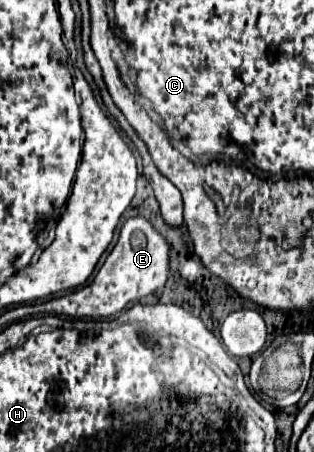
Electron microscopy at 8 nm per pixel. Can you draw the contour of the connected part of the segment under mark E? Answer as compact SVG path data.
M133 216L125 220L125 224L121 226L119 240L115 248L109 252L95 280L85 288L79 288L75 292L69 292L65 296L59 296L41 304L41 312L47 312L47 314L55 312L55 314L65 314L73 318L113 316L121 312L129 302L137 302L167 284L171 274L169 252L171 252L171 246L155 228L151 228L151 222L143 216Z

